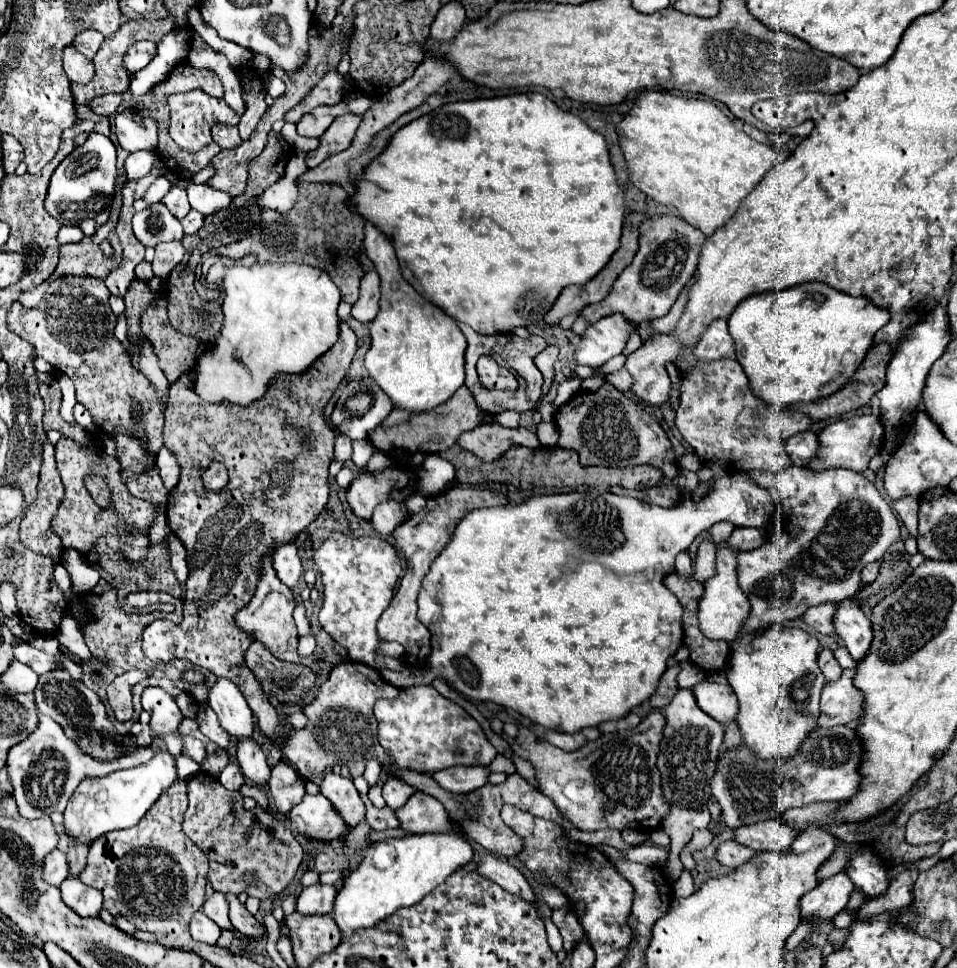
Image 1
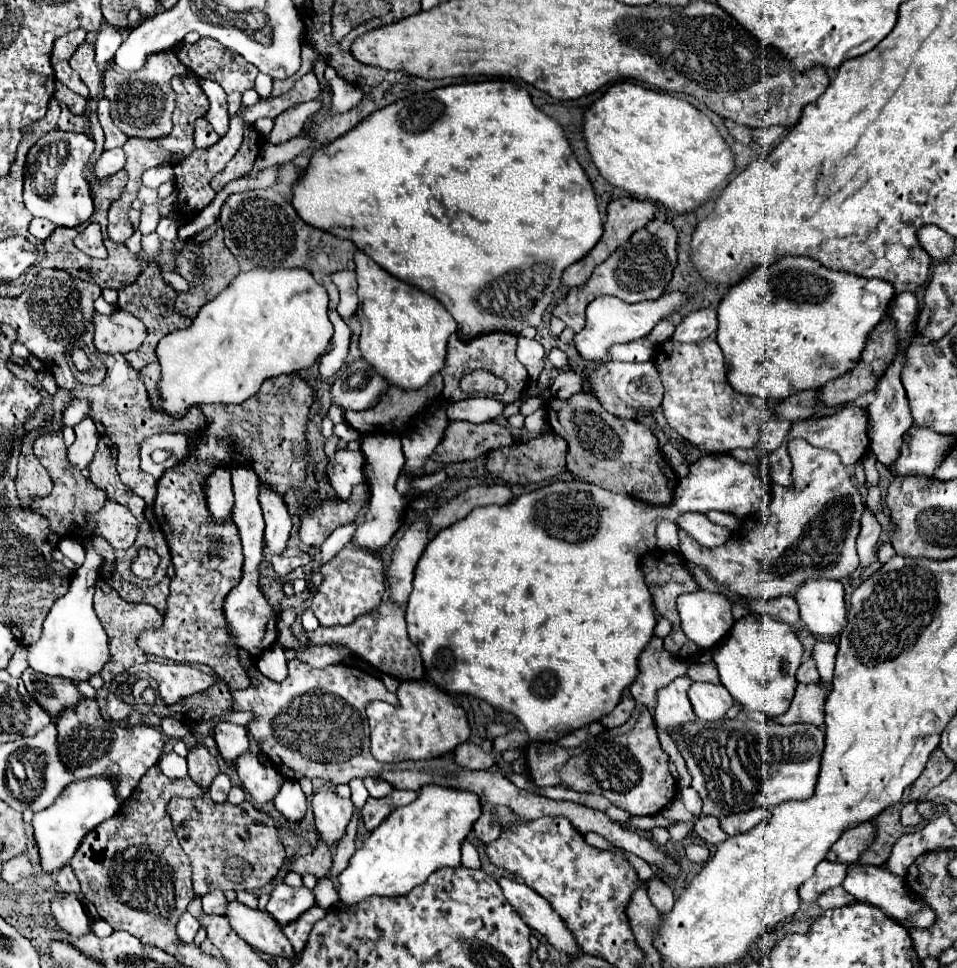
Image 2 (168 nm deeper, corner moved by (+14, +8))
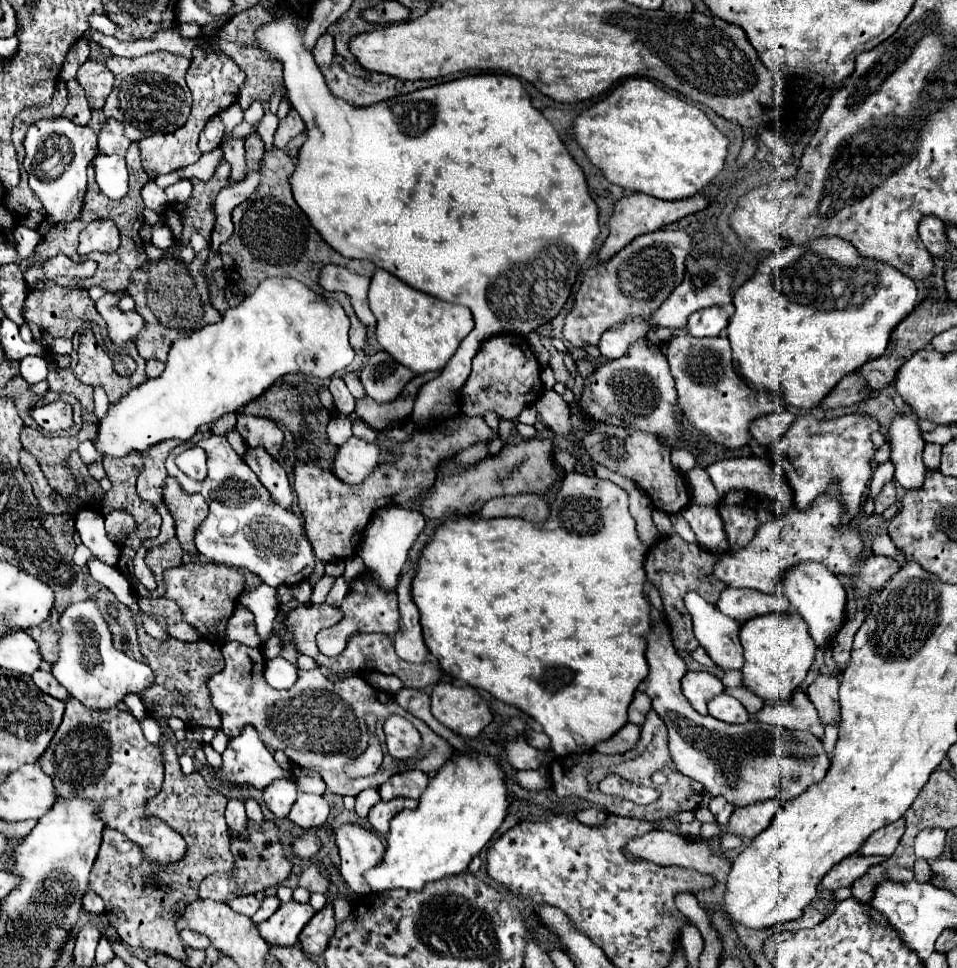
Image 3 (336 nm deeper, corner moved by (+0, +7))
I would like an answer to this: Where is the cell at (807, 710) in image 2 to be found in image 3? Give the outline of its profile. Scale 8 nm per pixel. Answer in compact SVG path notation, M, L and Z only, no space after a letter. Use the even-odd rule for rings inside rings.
M795 689L789 703L785 705L765 705L755 713L761 723L785 727L791 731L809 731L823 739L823 725L817 717L817 709L811 705L803 689Z

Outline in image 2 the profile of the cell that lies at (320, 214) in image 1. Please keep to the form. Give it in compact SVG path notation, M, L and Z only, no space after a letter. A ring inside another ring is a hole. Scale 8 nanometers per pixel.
M283 164L277 184L267 190L249 190L241 194L231 194L221 208L221 224L225 230L225 244L241 264L241 270L253 268L305 268L313 274L313 278L325 286L329 294L329 306L335 308L339 304L339 290L331 280L333 272L339 270L355 270L353 264L353 242L345 238L337 238L325 230L313 228L299 218L291 204L293 184L299 182L303 170L295 164ZM265 200L275 204L277 208L265 208Z

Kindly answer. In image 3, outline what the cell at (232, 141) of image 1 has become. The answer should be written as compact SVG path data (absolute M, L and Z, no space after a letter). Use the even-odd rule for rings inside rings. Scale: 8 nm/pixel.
M219 117L209 119L207 125L205 125L205 129L203 129L201 135L199 135L199 149L201 149L203 153L207 153L207 151L219 147L219 141L221 141L223 133L225 133L223 121L221 121Z

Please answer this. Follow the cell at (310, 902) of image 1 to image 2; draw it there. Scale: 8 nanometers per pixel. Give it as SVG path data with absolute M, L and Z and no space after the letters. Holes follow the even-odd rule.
M277 884L271 892L271 900L267 904L267 912L281 924L285 926L287 922L295 920L297 916L301 916L305 910L309 910L311 906L315 906L315 896L309 888L299 886L293 888L289 884Z

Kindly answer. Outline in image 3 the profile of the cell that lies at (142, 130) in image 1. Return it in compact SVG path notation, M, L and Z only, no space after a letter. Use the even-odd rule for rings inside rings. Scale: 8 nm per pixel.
M107 119L99 131L99 151L105 155L125 155L129 139L123 135L123 123L117 119Z

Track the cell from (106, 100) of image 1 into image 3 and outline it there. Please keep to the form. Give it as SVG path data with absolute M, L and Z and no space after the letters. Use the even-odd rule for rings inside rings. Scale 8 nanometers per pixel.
M73 79L73 81L67 81L67 89L69 89L69 103L63 111L63 117L71 119L77 125L87 125L91 119L91 109L85 99L83 87L79 83L75 83L75 79Z

